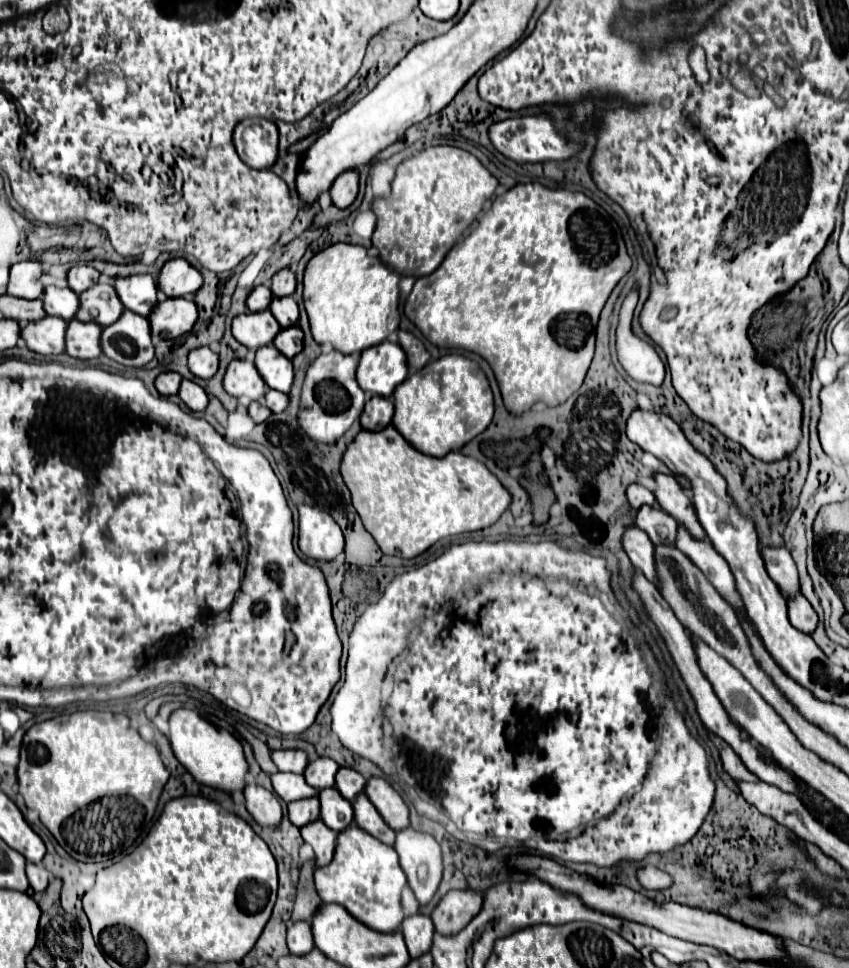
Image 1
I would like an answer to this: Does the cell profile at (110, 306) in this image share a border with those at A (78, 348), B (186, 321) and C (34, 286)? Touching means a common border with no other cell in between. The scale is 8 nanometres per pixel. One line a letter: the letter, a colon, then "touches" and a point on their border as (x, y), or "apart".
A: touches (90, 321)
B: apart
C: apart

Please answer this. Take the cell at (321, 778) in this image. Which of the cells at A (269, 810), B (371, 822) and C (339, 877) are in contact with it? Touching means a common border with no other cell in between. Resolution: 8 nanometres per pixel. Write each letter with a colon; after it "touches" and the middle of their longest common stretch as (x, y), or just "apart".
A: apart
B: apart
C: apart

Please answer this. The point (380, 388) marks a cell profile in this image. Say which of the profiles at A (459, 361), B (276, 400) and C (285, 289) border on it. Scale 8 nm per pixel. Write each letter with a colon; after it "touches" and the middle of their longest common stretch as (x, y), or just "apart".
A: touches (398, 385)
B: apart
C: apart

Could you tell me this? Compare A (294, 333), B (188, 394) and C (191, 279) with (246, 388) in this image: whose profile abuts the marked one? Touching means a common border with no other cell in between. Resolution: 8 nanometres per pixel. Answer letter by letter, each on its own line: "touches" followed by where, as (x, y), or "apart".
A: apart
B: apart
C: apart

